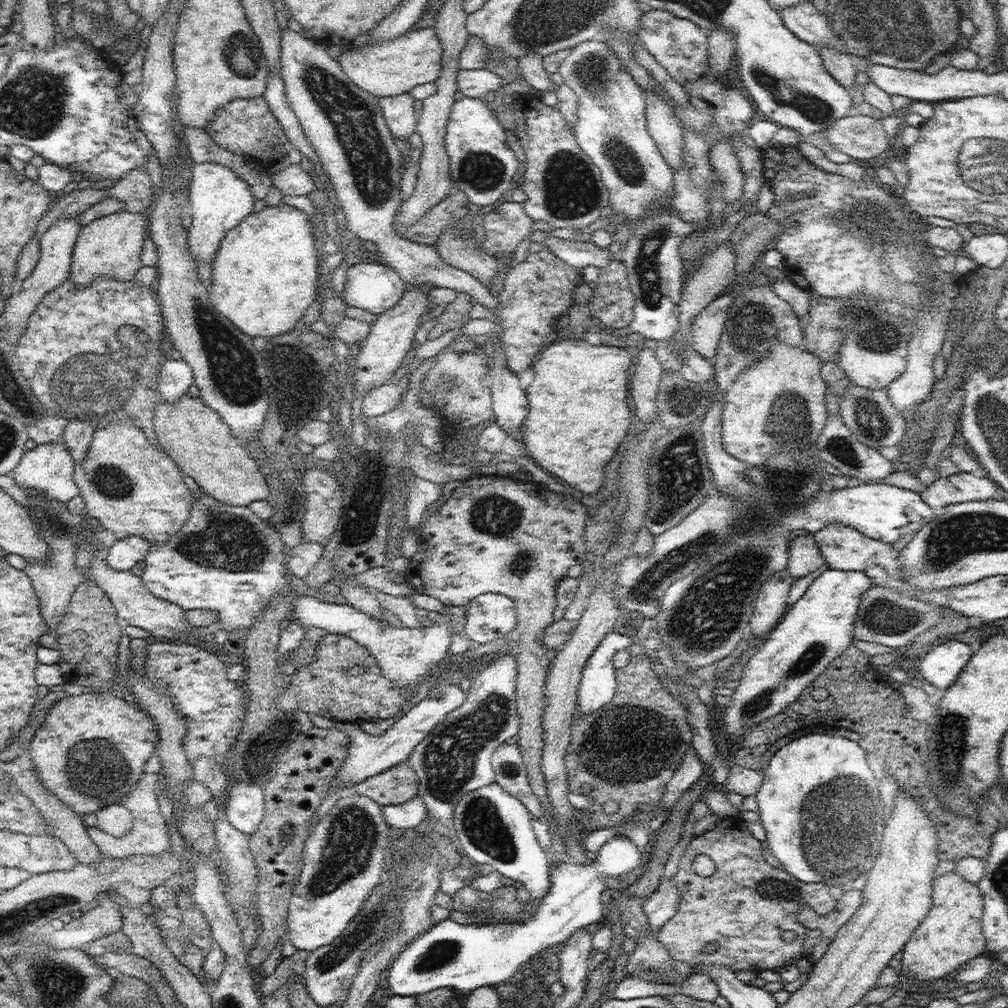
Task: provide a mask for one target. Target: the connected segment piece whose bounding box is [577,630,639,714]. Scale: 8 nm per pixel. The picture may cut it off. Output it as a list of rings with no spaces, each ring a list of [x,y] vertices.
[[[613,630],[604,635],[583,668],[577,691],[578,713],[596,712],[614,698],[617,682],[613,658],[619,650],[631,649],[634,641],[639,643],[636,635],[623,635]]]

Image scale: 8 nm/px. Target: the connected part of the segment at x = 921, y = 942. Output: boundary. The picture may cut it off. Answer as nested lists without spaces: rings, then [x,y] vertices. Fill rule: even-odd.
[[[952,871],[936,877],[932,888],[932,906],[902,949],[902,978],[909,982],[941,979],[986,951],[981,925],[985,902],[977,884]]]

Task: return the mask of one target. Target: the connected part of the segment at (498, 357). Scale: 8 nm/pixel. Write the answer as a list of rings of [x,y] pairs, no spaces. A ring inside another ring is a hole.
[[[498,347],[491,360],[491,398],[494,422],[503,428],[508,436],[516,438],[522,422],[528,414],[526,392],[520,385],[520,377],[506,365],[506,354]]]

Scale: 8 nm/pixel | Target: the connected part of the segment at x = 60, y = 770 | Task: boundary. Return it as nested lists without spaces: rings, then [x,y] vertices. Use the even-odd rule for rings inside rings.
[[[94,690],[82,695],[66,695],[48,713],[30,745],[32,763],[44,787],[81,818],[116,805],[130,794],[144,774],[144,765],[155,752],[158,732],[152,717],[135,708],[131,698],[118,698],[112,693]]]

